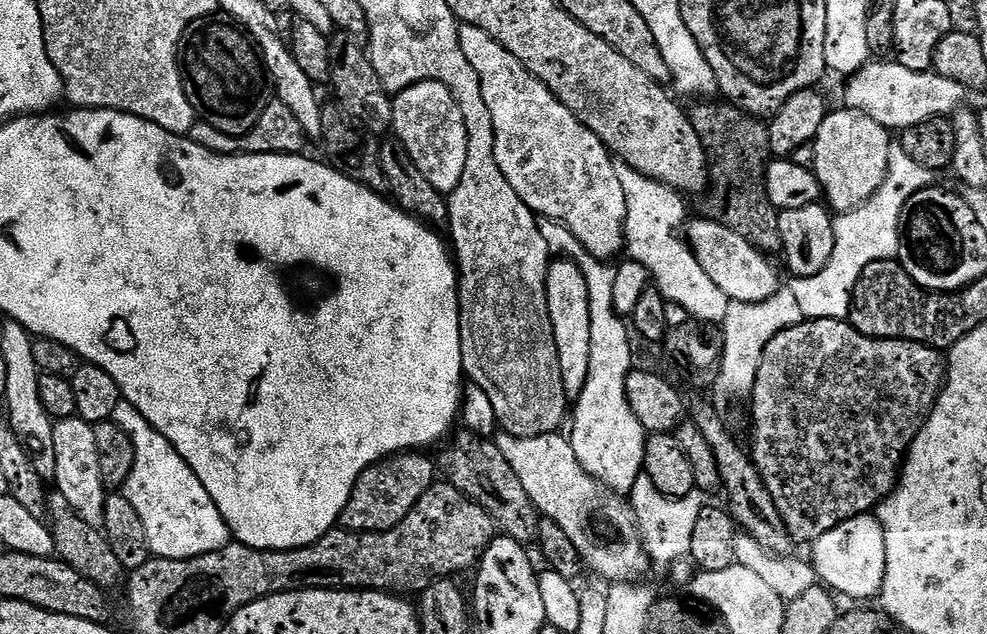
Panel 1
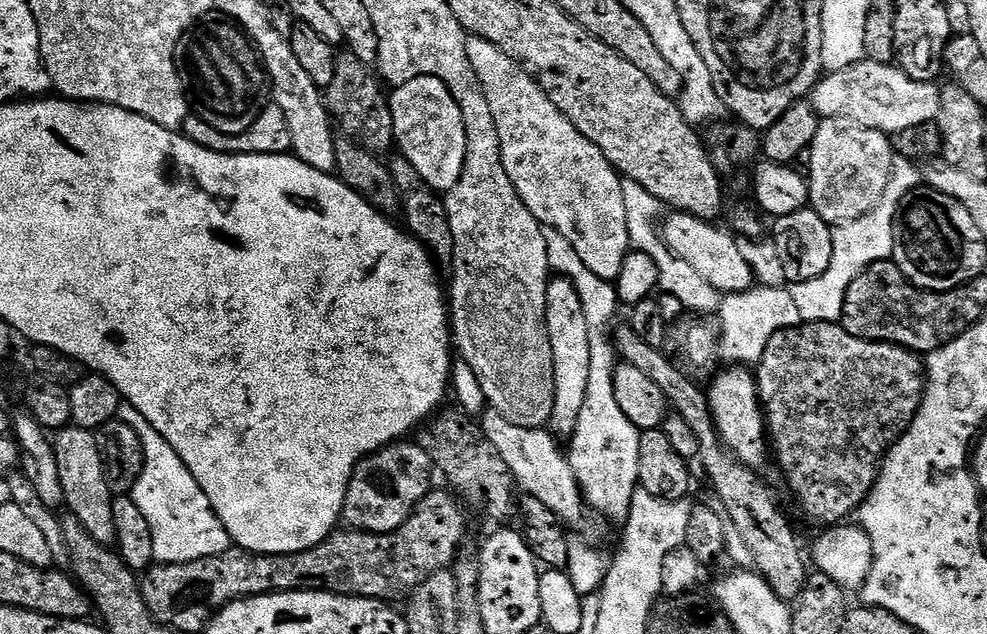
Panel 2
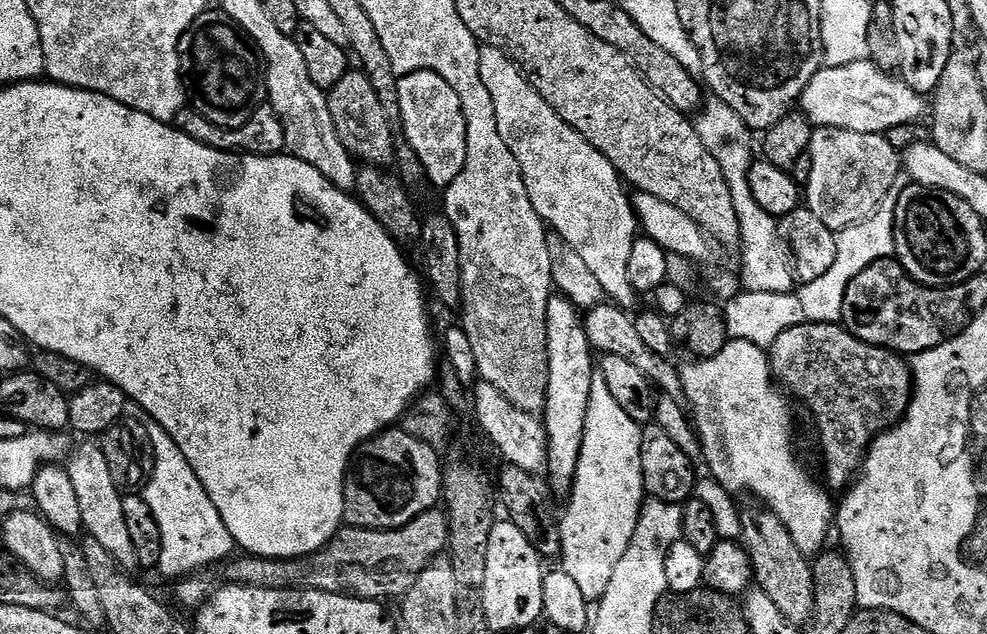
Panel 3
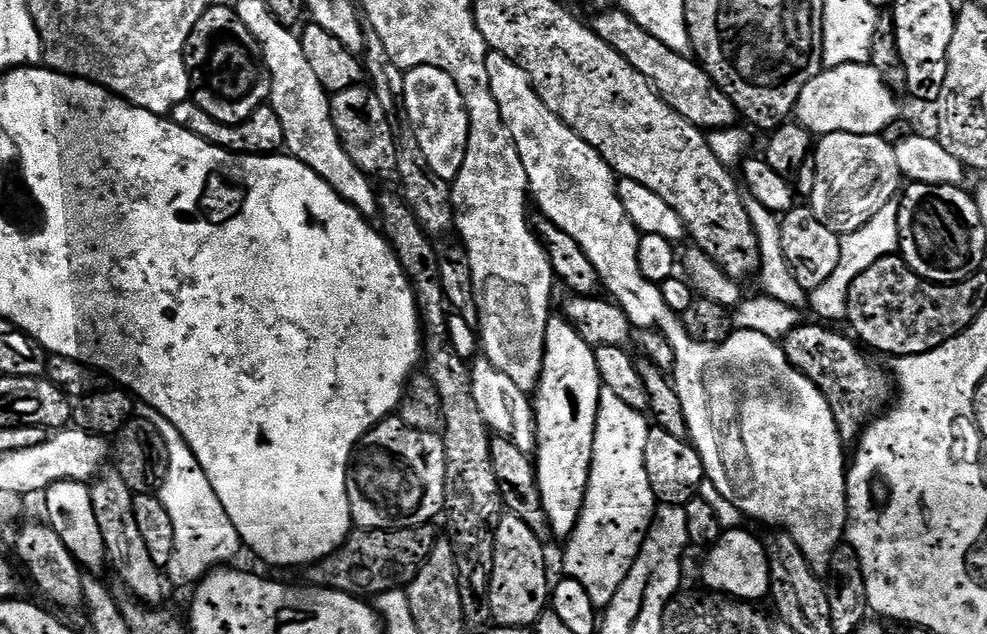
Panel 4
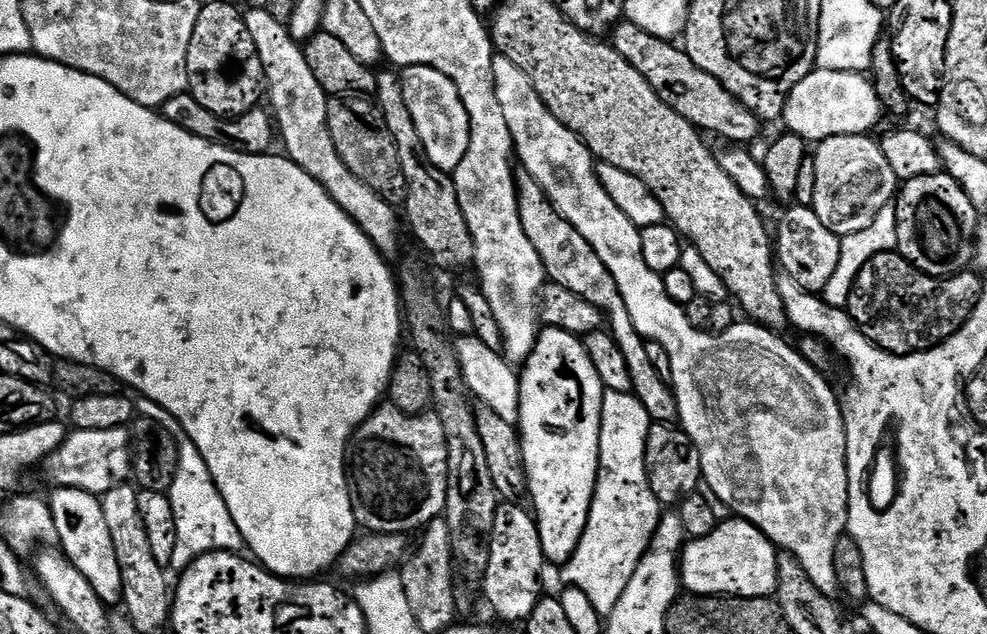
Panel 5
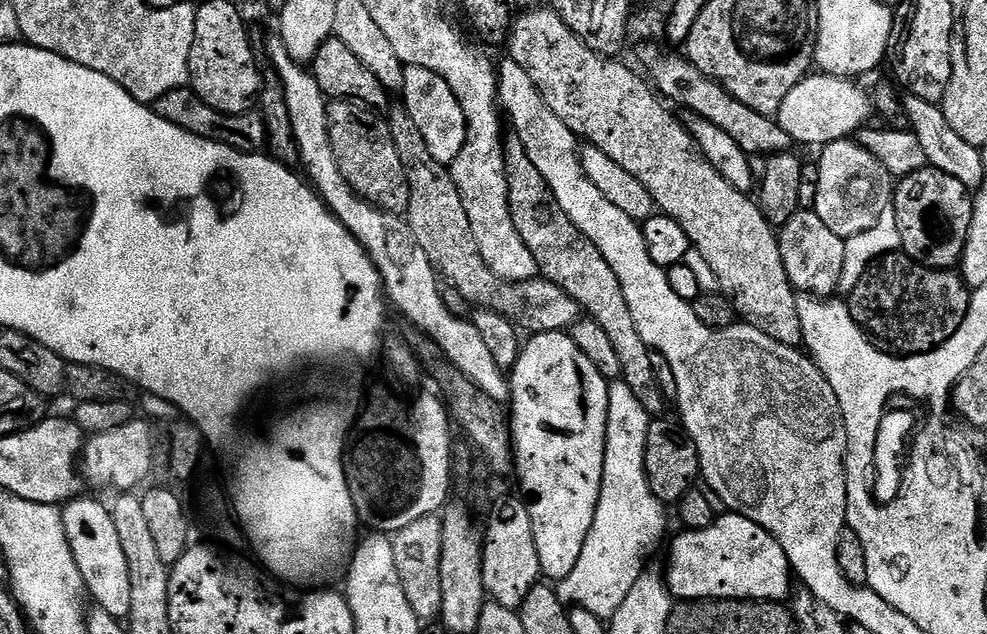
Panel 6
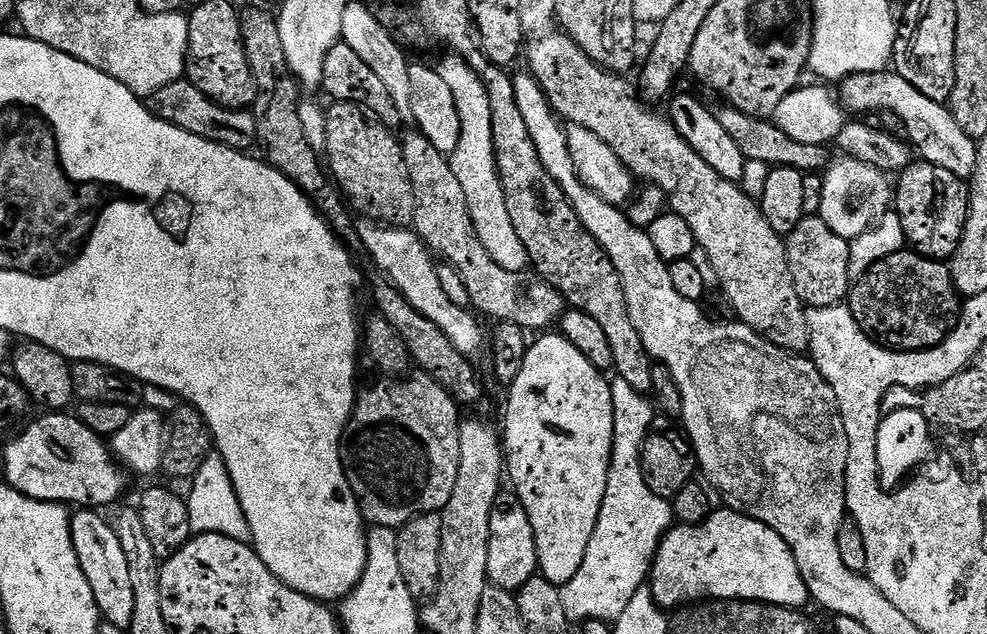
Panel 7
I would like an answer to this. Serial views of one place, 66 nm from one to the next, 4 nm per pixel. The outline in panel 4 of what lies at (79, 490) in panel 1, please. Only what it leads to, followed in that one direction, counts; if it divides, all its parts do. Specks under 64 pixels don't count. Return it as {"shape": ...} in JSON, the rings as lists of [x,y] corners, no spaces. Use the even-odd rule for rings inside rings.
{"shape":[[[108,466],[91,481],[94,518],[98,518],[98,527],[102,530],[102,540],[106,542],[107,563],[112,564],[116,576],[129,588],[131,595],[139,603],[149,606],[160,606],[164,600],[165,573],[154,566],[154,558],[150,558],[150,549],[138,531],[138,522],[134,519],[133,493],[126,482],[117,474],[115,467]]]}

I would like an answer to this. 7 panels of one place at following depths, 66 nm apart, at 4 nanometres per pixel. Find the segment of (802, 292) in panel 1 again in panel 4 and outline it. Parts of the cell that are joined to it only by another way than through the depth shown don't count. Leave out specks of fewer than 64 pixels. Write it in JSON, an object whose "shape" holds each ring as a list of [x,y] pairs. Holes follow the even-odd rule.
{"shape":[[[897,195],[890,202],[886,202],[886,205],[882,206],[882,210],[866,226],[840,236],[838,268],[834,270],[830,278],[822,282],[822,285],[816,287],[809,295],[810,308],[813,308],[819,315],[817,316],[819,319],[826,322],[843,321],[848,314],[849,288],[853,284],[854,278],[878,259],[895,255],[899,251],[900,235],[897,226],[899,209],[900,196]]]}

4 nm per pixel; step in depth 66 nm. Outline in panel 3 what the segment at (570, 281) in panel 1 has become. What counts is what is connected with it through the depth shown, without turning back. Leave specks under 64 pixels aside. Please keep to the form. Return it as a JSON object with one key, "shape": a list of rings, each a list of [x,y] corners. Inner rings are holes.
{"shape":[[[563,294],[548,299],[546,334],[550,350],[550,386],[544,403],[542,423],[548,433],[547,475],[553,489],[573,487],[580,470],[580,456],[584,452],[584,431],[588,425],[588,407],[592,397],[594,353],[588,345],[584,316],[581,309]]]}

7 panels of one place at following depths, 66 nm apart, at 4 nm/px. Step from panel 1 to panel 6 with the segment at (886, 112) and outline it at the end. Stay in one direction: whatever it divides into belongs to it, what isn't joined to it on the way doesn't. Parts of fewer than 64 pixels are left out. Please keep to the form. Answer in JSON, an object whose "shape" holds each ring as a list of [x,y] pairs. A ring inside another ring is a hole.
{"shape":[[[810,74],[804,78],[790,94],[786,96],[776,115],[776,122],[794,140],[802,144],[812,144],[817,148],[834,141],[847,139],[855,135],[867,123],[867,116],[871,115],[871,99],[869,93],[858,86],[855,81],[845,77],[829,76],[827,74]]]}

